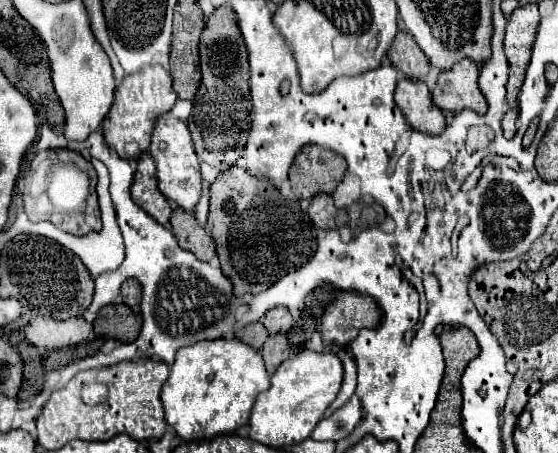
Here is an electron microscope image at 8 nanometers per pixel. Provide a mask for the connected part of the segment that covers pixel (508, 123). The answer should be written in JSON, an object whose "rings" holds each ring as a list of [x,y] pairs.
{"rings":[[[506,113],[504,119],[502,119],[502,129],[504,129],[504,137],[506,139],[512,139],[514,133],[516,133],[516,127],[514,127],[516,117],[518,117],[518,113]]]}

